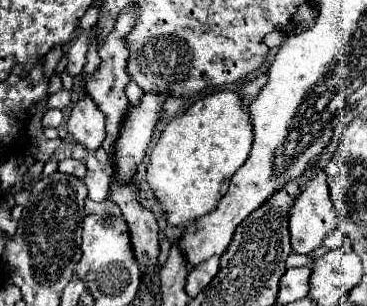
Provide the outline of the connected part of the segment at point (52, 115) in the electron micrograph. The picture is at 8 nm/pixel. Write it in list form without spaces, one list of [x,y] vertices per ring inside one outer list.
[[[50,109],[42,117],[42,125],[44,127],[58,127],[60,123],[62,123],[62,111],[60,109]]]

